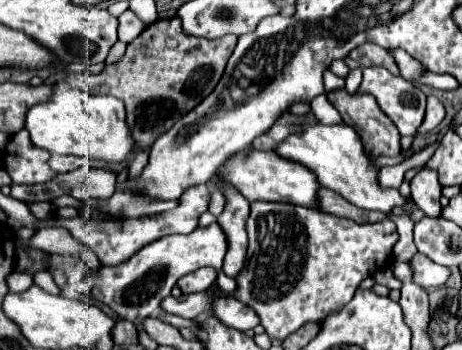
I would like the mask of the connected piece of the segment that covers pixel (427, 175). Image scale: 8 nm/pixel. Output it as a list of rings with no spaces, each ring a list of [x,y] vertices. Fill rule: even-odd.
[[[424,166],[420,174],[410,182],[412,188],[412,200],[414,204],[424,212],[428,218],[440,218],[442,214],[442,204],[440,204],[440,190],[442,186],[438,184],[436,172]]]

